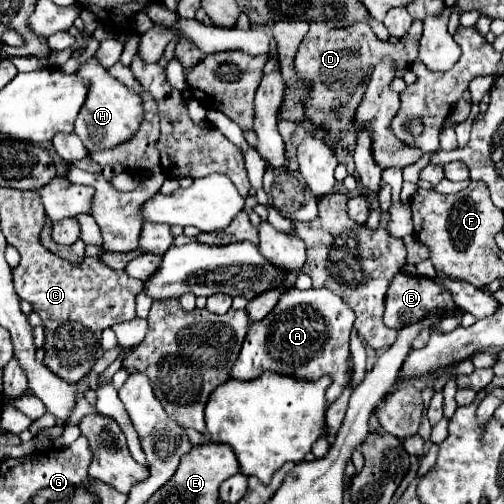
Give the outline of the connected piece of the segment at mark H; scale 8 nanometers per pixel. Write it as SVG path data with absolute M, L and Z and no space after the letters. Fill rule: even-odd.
M96 57L84 63L78 69L78 75L90 81L86 103L82 105L78 119L76 119L76 127L74 127L74 133L82 139L84 147L90 153L94 153L94 151L106 151L108 147L114 147L114 145L128 143L128 139L132 139L138 133L138 127L142 123L142 115L144 115L142 97L126 89L126 85L116 81L112 75L108 75L108 71L98 63Z

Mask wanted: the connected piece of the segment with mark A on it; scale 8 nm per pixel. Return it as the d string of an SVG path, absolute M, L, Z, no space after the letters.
M288 289L282 299L278 299L274 311L252 323L242 345L240 357L234 363L232 377L238 381L250 381L260 377L264 371L292 375L296 379L316 381L322 375L330 375L336 387L326 393L328 403L342 395L346 383L350 383L350 333L354 325L354 311L332 291L326 289Z

